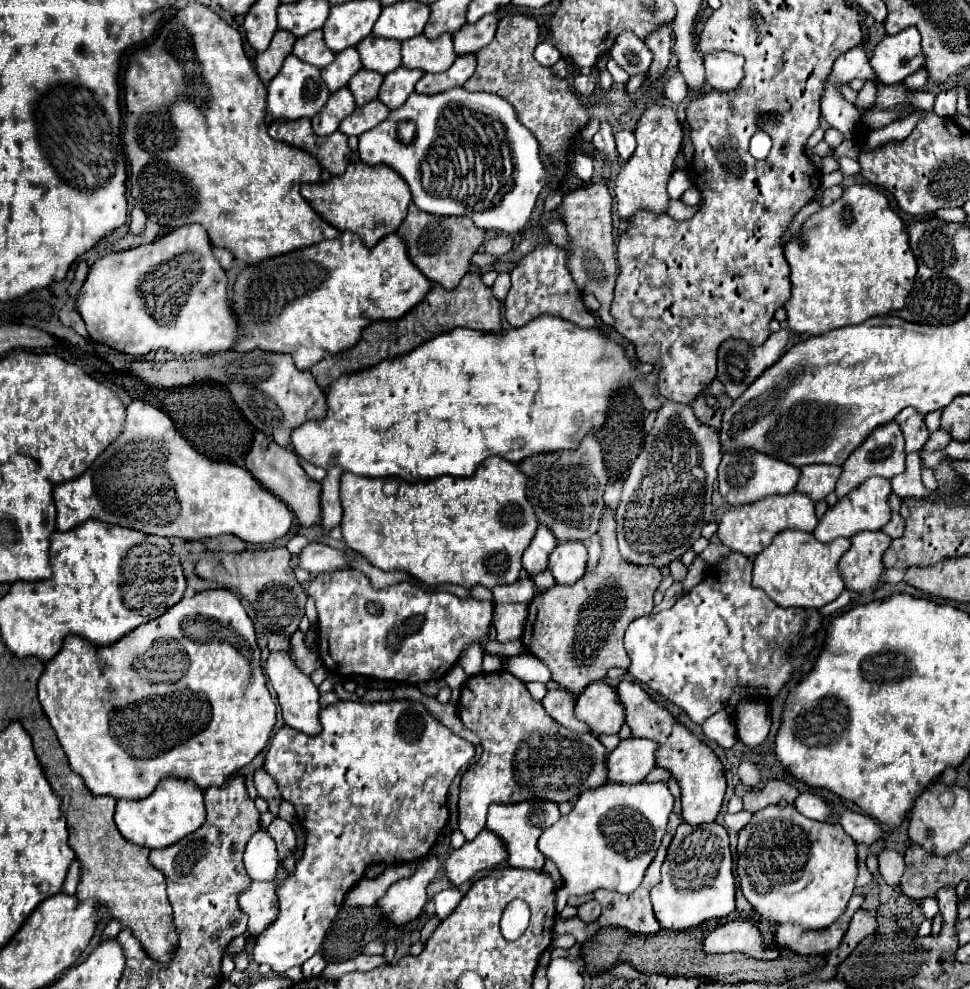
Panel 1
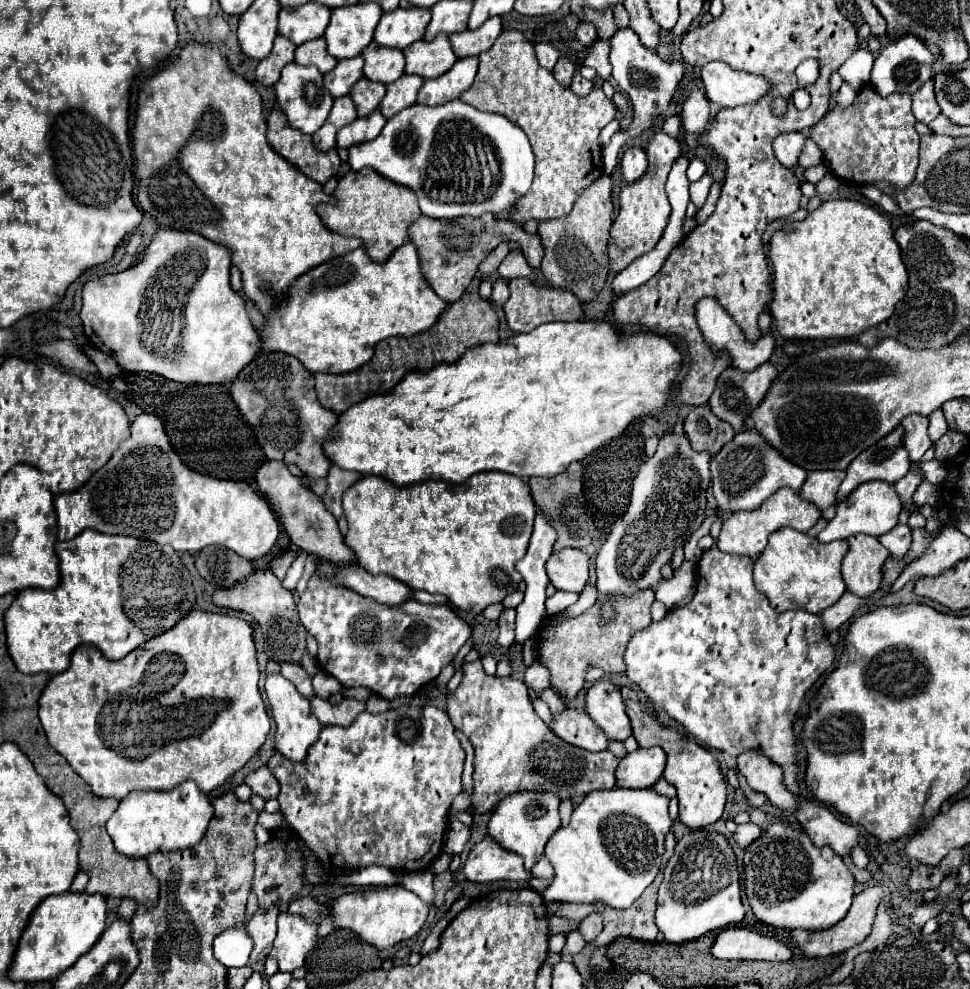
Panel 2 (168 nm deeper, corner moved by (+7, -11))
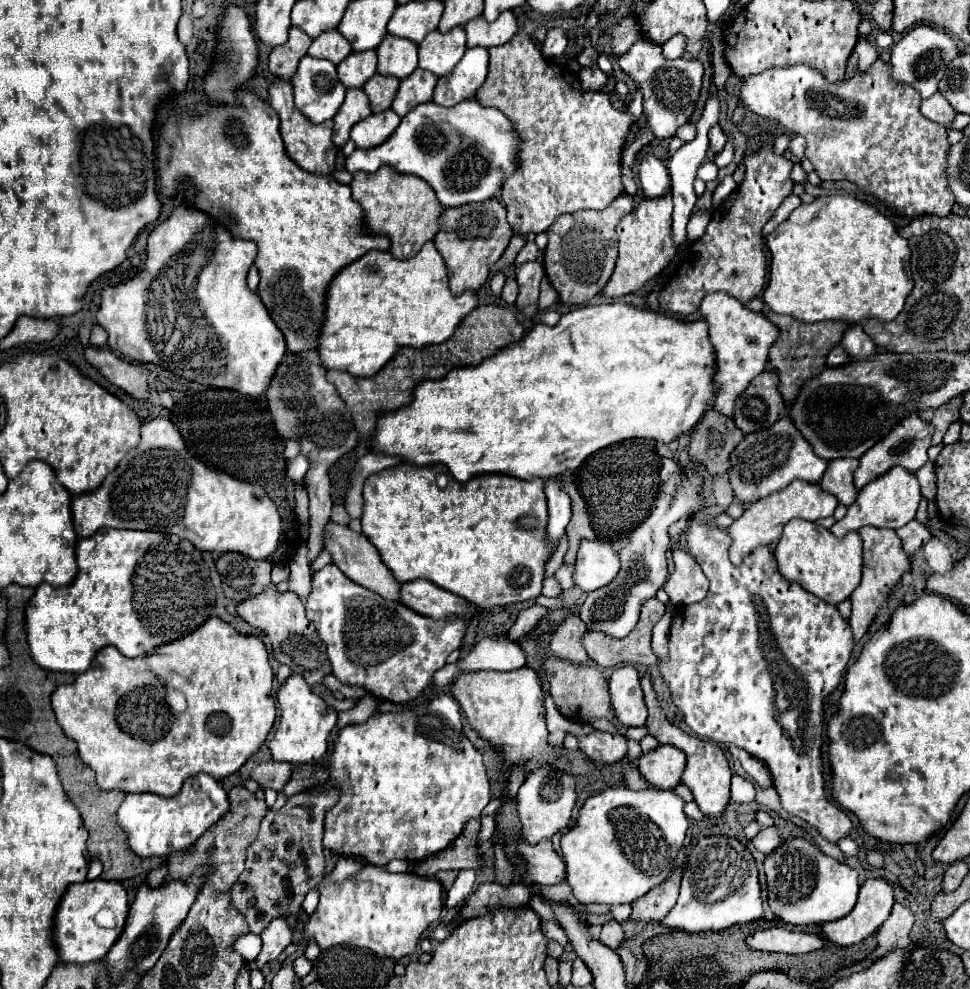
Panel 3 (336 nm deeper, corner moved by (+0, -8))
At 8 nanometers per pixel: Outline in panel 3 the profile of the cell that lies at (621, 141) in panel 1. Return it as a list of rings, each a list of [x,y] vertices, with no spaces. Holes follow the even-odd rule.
[[[646,154],[640,160],[638,178],[640,178],[640,186],[642,186],[642,192],[646,198],[658,198],[670,186],[670,176],[668,176],[666,164],[652,154]]]

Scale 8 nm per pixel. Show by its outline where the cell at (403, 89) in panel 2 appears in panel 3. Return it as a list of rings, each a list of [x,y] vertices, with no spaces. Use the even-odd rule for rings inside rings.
[[[416,68],[408,78],[404,78],[400,82],[398,94],[396,94],[394,102],[392,102],[392,110],[398,116],[404,116],[416,104],[432,100],[432,92],[434,92],[436,82],[438,82],[438,78],[434,74],[428,74],[426,70]]]

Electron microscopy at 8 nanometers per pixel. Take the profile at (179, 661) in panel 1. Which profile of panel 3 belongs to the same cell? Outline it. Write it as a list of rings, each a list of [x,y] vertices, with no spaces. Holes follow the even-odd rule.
[[[212,616],[208,618],[208,622],[204,622],[204,626],[200,626],[200,630],[194,630],[192,634],[186,634],[184,638],[178,638],[176,642],[168,642],[164,646],[160,646],[160,650],[154,650],[150,654],[144,654],[144,656],[136,656],[136,658],[126,658],[122,656],[116,648],[112,646],[104,646],[92,666],[78,674],[76,680],[72,684],[64,684],[64,686],[58,686],[52,694],[52,708],[54,708],[54,714],[56,714],[56,720],[60,722],[60,728],[64,730],[64,734],[68,738],[72,738],[78,746],[78,754],[80,754],[80,760],[92,768],[96,772],[96,784],[98,788],[102,790],[122,790],[122,792],[152,792],[152,794],[158,794],[158,796],[176,796],[184,782],[188,778],[194,778],[196,774],[204,772],[204,774],[210,774],[214,780],[222,780],[230,774],[234,774],[236,770],[242,768],[242,764],[264,744],[268,732],[272,730],[274,726],[274,720],[276,720],[276,704],[274,704],[274,698],[272,698],[272,668],[268,664],[268,652],[266,652],[266,646],[264,642],[258,638],[258,636],[246,636],[246,634],[240,634],[236,628],[232,628],[228,622],[220,620],[218,616]],[[158,680],[164,680],[164,688],[162,688],[162,694],[164,694],[164,700],[162,696],[158,698],[154,694],[156,690],[156,684]],[[166,688],[174,688],[174,690],[180,690],[186,698],[186,710],[176,714],[168,702],[166,702]]]

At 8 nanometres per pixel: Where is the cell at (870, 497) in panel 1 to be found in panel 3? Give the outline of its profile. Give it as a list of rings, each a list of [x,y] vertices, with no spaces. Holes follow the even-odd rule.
[[[894,466],[892,470],[888,470],[886,474],[882,474],[880,478],[874,478],[872,482],[868,482],[860,492],[858,492],[858,498],[854,500],[854,504],[848,508],[846,516],[836,522],[830,532],[834,536],[846,536],[848,532],[854,532],[854,530],[860,530],[862,526],[878,526],[878,528],[900,528],[904,524],[908,524],[914,516],[916,516],[916,510],[918,510],[918,504],[920,504],[920,486],[918,486],[918,480],[912,472],[908,472],[906,468],[900,468],[900,466]]]

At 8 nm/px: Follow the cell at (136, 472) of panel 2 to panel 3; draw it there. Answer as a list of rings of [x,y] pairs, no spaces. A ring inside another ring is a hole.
[[[152,418],[142,426],[142,440],[132,448],[112,470],[104,482],[86,494],[72,498],[72,522],[78,538],[92,536],[98,528],[126,528],[126,530],[152,530],[162,534],[176,534],[192,542],[198,550],[208,552],[240,552],[254,560],[268,558],[280,540],[282,520],[276,504],[268,498],[266,490],[258,484],[230,478],[228,474],[214,472],[196,460],[184,446],[180,432],[166,418]]]

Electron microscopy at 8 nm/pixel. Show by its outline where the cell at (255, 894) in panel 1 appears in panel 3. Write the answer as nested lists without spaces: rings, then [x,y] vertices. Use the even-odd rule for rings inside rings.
[[[274,918],[262,930],[260,938],[262,938],[262,950],[260,950],[258,958],[254,960],[256,966],[264,966],[264,964],[276,960],[284,952],[284,948],[292,942],[292,932],[290,932],[286,918]]]

